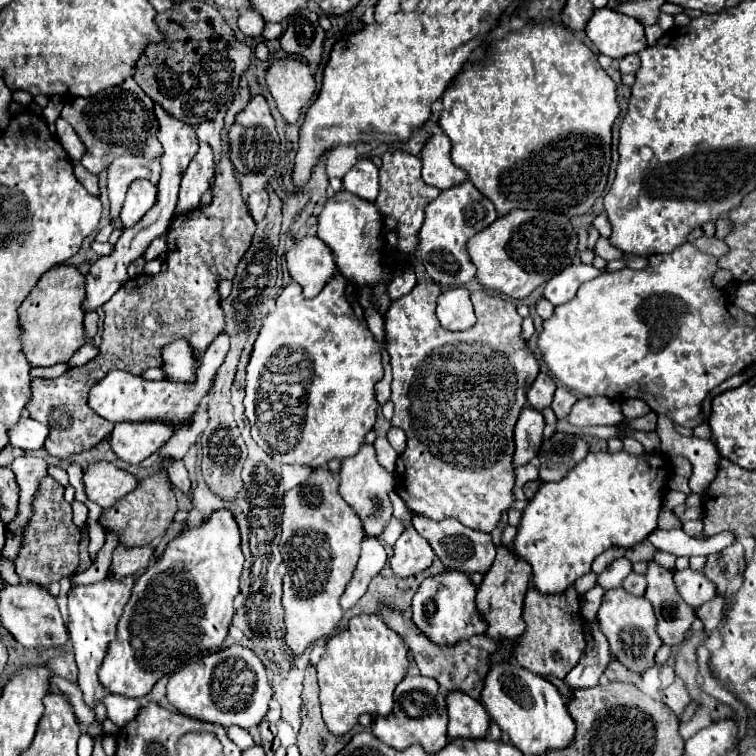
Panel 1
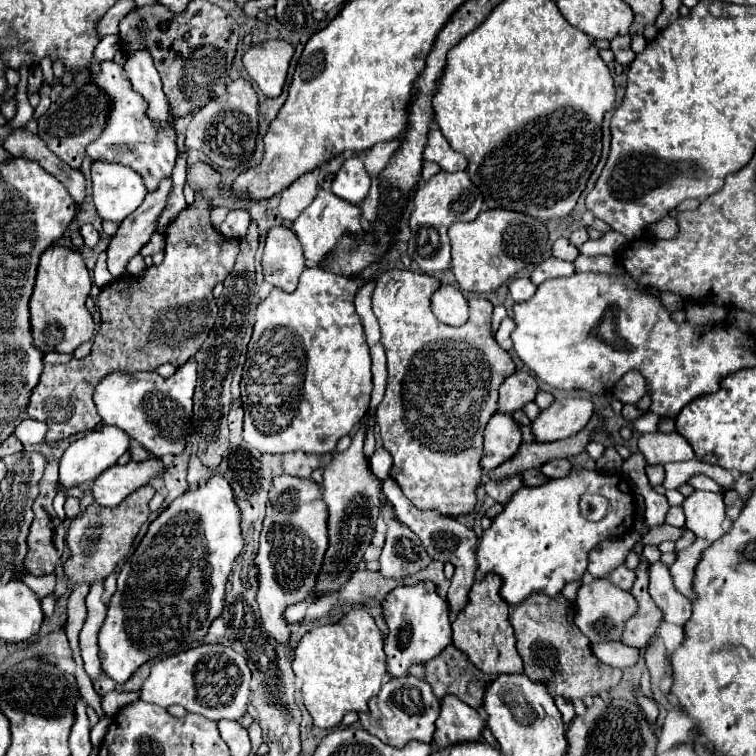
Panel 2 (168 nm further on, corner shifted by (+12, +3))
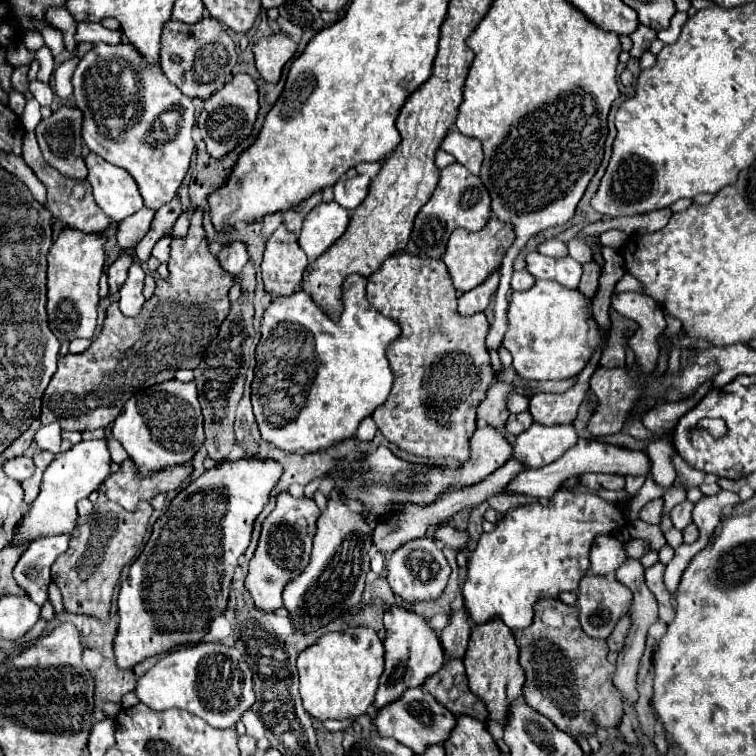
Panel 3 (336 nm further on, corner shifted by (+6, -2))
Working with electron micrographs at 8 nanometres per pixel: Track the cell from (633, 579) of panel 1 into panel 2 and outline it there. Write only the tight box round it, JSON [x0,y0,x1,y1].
[608,565,636,589]

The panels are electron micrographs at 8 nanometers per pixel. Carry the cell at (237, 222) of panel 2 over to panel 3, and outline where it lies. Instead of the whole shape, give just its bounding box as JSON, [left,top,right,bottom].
[218,240,250,276]

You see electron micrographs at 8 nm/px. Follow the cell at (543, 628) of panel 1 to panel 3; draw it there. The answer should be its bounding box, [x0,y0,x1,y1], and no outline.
[514,600,624,738]

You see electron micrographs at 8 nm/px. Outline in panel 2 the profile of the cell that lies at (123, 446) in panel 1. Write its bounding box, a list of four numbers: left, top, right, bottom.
[56,425,130,493]

